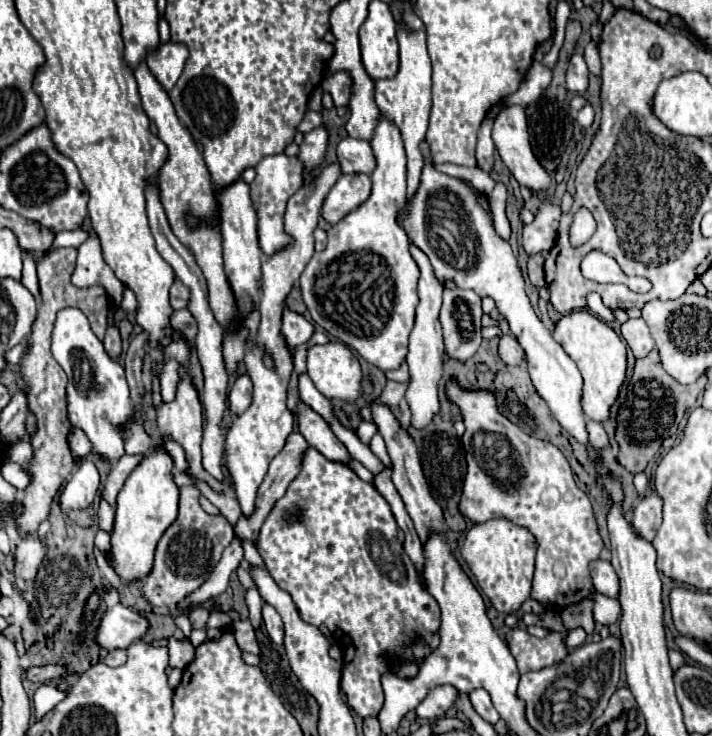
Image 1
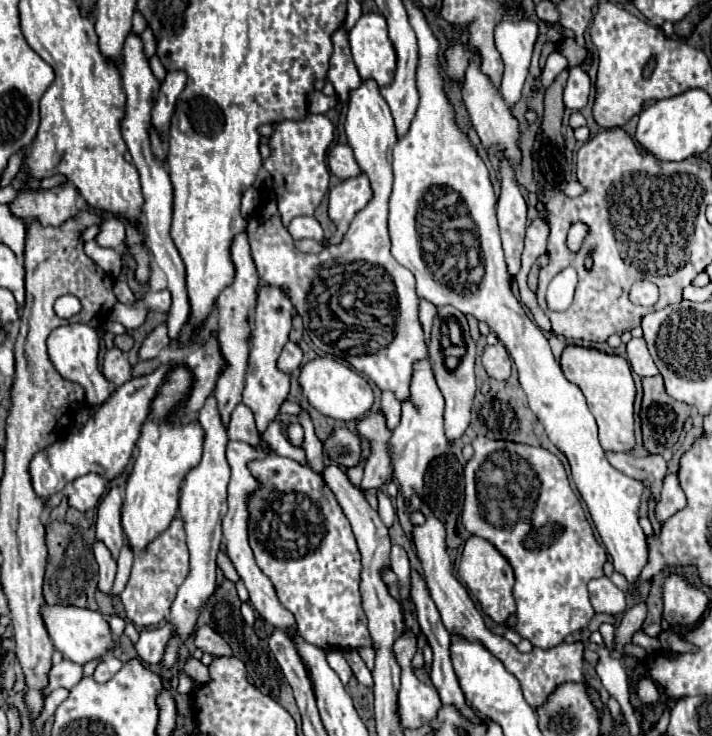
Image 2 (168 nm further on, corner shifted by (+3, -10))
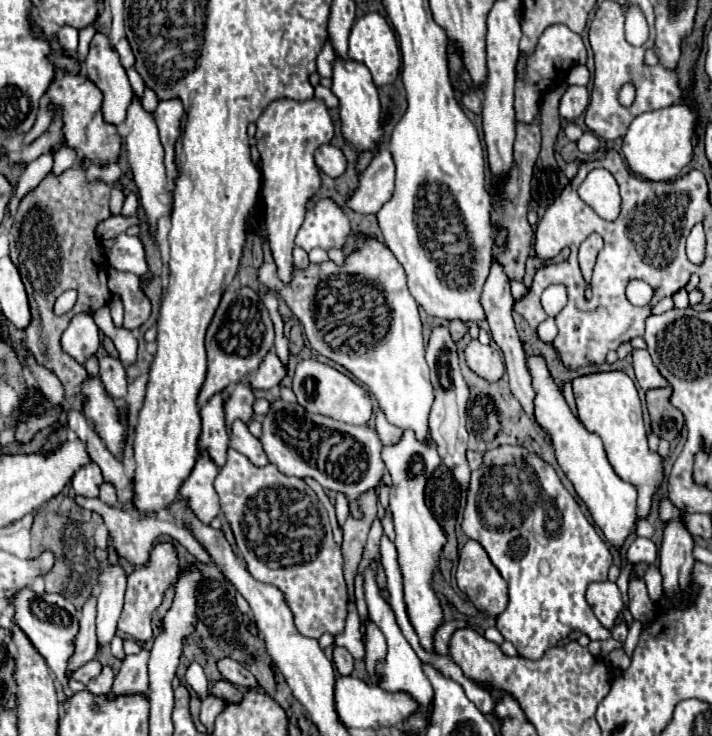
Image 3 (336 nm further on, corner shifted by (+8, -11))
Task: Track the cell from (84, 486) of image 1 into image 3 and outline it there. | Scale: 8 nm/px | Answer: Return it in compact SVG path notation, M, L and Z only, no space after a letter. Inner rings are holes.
M88 462L86 466L82 466L74 478L72 478L72 490L76 494L88 496L88 498L96 498L100 492L100 484L104 482L100 468L96 468L96 464Z

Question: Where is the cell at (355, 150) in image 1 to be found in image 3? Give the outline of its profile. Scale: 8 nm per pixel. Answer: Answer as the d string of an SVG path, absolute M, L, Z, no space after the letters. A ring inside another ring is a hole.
M324 144L314 152L316 166L326 172L330 178L338 178L346 170L346 158L340 148L334 148L332 144Z

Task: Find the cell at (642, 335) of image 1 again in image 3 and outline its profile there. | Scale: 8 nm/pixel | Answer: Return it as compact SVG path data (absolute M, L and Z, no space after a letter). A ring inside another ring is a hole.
M634 350L632 352L632 366L634 366L636 380L642 390L654 390L654 388L668 386L668 380L654 366L648 350Z

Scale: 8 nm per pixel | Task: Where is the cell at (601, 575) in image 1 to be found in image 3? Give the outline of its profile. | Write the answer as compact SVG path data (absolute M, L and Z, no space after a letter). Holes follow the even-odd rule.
M594 582L588 586L586 592L586 600L592 606L596 618L600 620L600 624L610 630L616 622L616 618L622 612L622 596L620 590L614 582Z

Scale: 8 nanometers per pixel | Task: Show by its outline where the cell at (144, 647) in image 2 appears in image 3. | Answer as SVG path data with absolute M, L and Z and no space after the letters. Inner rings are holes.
M142 650L136 656L126 656L122 662L120 672L114 678L112 690L108 692L108 698L116 696L134 696L134 694L146 694L148 692L148 652Z

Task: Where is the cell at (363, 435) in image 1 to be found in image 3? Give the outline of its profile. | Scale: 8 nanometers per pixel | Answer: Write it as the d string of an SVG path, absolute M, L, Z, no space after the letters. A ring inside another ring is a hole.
M336 494L334 496L334 506L336 506L336 516L338 516L338 524L342 526L344 520L348 518L348 502L342 494Z

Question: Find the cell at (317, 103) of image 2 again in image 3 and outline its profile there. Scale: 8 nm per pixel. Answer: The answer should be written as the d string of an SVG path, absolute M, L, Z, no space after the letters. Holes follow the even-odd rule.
M316 86L314 88L314 96L316 98L322 98L326 104L328 104L328 108L336 108L338 106L338 100L336 100L336 96L332 94L332 90L330 88L324 88L324 86Z

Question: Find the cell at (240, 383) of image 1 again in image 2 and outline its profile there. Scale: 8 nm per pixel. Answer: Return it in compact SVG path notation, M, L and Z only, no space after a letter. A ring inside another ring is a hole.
M239 403L233 409L233 415L231 415L229 427L227 427L227 435L229 435L229 439L245 441L245 443L251 443L251 445L259 443L259 433L257 433L257 427L255 427L253 411L249 411L249 407L245 407L243 403Z

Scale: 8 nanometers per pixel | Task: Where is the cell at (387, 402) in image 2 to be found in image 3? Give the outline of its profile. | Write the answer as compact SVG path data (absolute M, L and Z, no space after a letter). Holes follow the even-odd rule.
M380 410L376 412L376 432L380 434L384 444L396 444L396 440L400 440L400 436L402 436L402 430L392 426Z

